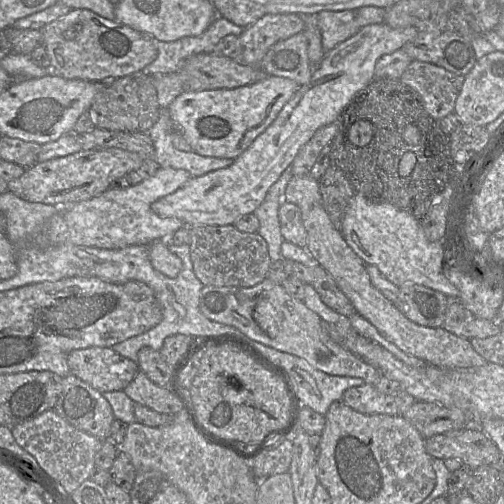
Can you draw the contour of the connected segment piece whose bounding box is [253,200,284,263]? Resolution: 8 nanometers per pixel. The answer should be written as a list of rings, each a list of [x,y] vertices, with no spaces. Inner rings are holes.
[[[266,201],[253,212],[259,220],[257,233],[266,241],[269,257],[272,262],[276,262],[281,257],[281,244],[284,238],[280,230],[278,211],[281,202]]]

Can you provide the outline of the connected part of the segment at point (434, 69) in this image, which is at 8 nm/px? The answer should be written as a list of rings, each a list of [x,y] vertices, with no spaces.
[[[413,60],[400,81],[421,97],[426,111],[437,120],[454,112],[465,76],[429,62]]]

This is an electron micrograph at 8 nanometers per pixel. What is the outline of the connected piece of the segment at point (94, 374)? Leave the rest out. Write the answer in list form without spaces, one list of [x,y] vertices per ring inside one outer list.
[[[89,347],[67,355],[70,373],[100,393],[123,391],[138,373],[138,365],[111,347]]]

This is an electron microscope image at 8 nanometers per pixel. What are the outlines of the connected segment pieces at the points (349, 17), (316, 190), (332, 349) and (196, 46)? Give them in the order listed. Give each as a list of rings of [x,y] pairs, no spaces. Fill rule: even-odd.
[[[356,9],[321,11],[317,13],[317,20],[325,54],[355,35],[361,28],[356,20]]]
[[[293,176],[282,201],[297,205],[307,233],[306,250],[314,262],[334,279],[340,290],[353,304],[356,312],[369,321],[378,332],[404,353],[445,369],[479,367],[487,363],[472,347],[470,340],[456,336],[443,327],[418,325],[409,320],[371,283],[367,264],[347,245],[341,232],[333,225],[322,204],[319,181],[307,176]]]
[[[268,278],[253,287],[203,286],[199,307],[210,320],[232,326],[261,344],[303,358],[329,375],[361,378],[371,385],[376,385],[381,377],[373,365],[335,342],[319,315]]]
[[[218,14],[201,35],[183,37],[172,42],[154,39],[158,55],[151,64],[145,67],[143,72],[149,75],[176,72],[190,56],[199,53],[211,53],[223,37],[229,34],[240,37],[244,30],[244,27],[234,24]]]

